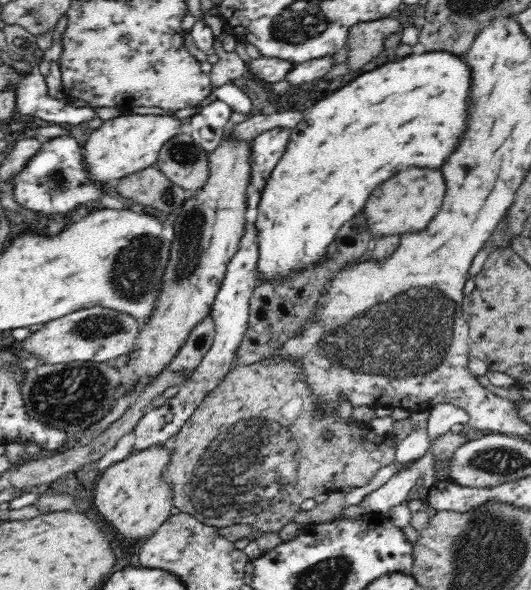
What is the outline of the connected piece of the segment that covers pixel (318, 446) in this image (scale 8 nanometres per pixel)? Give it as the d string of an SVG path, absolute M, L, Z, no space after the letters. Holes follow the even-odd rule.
M274 356L274 358L268 357L249 365L240 364L226 374L224 380L204 398L202 404L198 405L198 408L194 410L189 421L185 423L185 426L182 426L182 429L171 440L170 460L162 471L162 478L173 492L173 506L181 509L181 512L190 513L207 525L221 527L254 524L256 528L260 528L264 533L279 532L285 524L292 521L294 514L298 514L302 502L306 502L308 498L340 490L343 486L351 486L352 488L364 486L374 478L380 468L394 462L396 444L386 442L386 438L378 436L368 426L360 424L356 420L344 423L337 414L333 414L332 410L330 412L321 412L321 404L320 406L315 404L315 396L311 393L310 387L303 381L301 372L299 372L300 369L301 366L295 364L293 358ZM325 431L333 433L334 436L325 438L323 436Z

